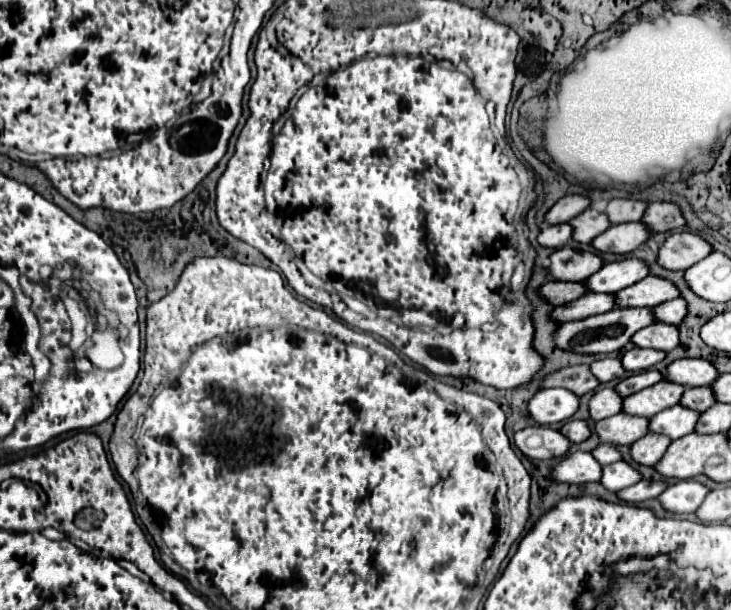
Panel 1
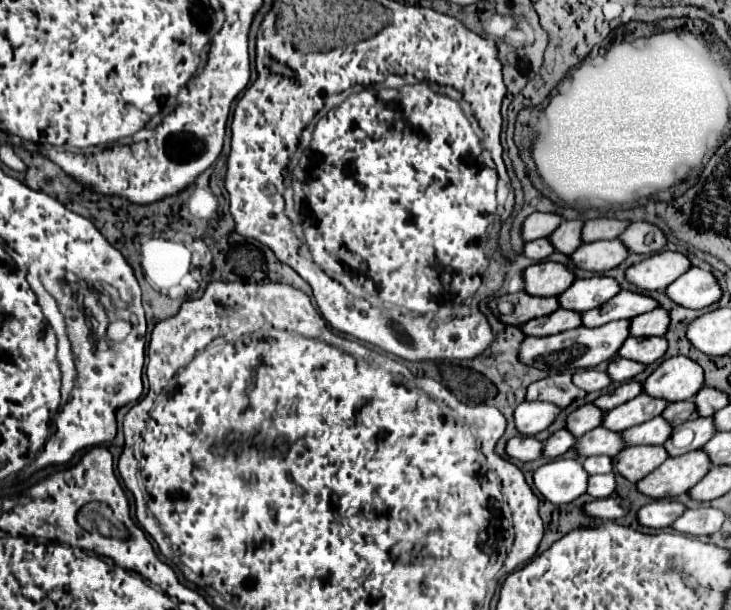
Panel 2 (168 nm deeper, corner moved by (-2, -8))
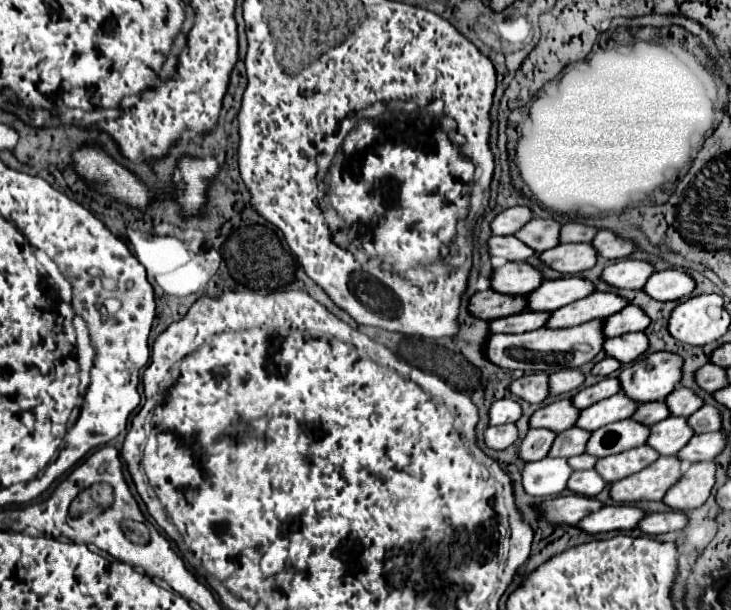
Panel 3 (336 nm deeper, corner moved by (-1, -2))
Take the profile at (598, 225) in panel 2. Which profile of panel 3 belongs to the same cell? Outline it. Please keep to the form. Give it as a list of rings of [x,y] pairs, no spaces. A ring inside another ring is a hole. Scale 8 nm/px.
[[[571,221],[563,225],[561,231],[561,243],[591,243],[593,237],[581,237],[581,235],[597,235],[597,227],[579,223],[579,221]]]

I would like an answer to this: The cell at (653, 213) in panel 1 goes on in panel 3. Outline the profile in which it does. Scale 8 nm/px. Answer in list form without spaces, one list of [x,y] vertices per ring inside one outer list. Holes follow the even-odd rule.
[[[601,229],[593,239],[593,247],[597,249],[599,257],[605,259],[623,259],[637,251],[637,243],[633,239],[625,239],[611,229]]]

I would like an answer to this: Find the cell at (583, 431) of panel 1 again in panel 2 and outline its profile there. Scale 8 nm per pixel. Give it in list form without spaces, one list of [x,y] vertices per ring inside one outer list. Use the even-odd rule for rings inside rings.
[[[560,429],[556,433],[552,433],[544,447],[542,447],[542,455],[548,457],[548,459],[556,459],[556,457],[562,457],[570,447],[574,445],[574,437],[566,431],[566,429]]]

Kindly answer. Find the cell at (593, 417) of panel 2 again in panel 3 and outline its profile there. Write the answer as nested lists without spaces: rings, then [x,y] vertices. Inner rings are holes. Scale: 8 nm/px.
[[[561,399],[555,401],[551,405],[541,407],[539,411],[535,411],[535,415],[531,417],[531,427],[545,427],[551,429],[555,433],[561,433],[565,429],[571,429],[577,423],[577,417],[581,415],[581,409],[577,409],[573,405],[571,399]]]

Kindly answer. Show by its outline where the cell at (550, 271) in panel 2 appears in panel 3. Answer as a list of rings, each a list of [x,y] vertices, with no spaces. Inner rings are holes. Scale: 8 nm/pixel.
[[[505,263],[493,271],[491,287],[503,295],[525,295],[543,283],[543,273],[529,263]]]

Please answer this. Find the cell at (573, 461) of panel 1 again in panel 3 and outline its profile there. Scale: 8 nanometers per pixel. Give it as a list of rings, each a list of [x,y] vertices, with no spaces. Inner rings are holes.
[[[545,457],[541,461],[527,463],[523,469],[523,487],[535,497],[555,497],[567,489],[567,481],[573,475],[567,459]]]

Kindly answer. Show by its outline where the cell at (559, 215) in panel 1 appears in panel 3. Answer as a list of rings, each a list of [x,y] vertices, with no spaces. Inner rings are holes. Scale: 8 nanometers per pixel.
[[[511,207],[493,219],[491,229],[511,231],[511,235],[515,235],[517,229],[521,229],[521,225],[527,225],[531,219],[533,219],[533,211],[529,207]]]

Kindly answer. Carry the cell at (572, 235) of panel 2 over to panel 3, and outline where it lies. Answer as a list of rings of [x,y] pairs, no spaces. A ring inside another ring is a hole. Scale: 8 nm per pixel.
[[[535,219],[529,221],[521,231],[517,231],[517,237],[533,247],[537,253],[543,253],[545,249],[551,249],[553,245],[561,243],[561,223],[555,219]]]

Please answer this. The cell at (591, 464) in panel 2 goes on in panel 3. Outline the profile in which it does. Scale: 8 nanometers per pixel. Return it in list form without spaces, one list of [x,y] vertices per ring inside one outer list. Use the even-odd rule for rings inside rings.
[[[583,453],[583,455],[579,455],[579,457],[569,459],[569,465],[571,465],[575,471],[579,471],[579,469],[591,469],[591,467],[595,467],[595,461],[599,461],[599,457],[593,457],[593,455],[589,455],[589,453]]]

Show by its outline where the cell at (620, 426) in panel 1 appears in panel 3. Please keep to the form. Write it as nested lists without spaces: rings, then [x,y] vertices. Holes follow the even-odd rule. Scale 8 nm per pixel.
[[[579,427],[563,431],[557,435],[557,439],[549,451],[549,457],[569,459],[569,457],[581,455],[581,453],[585,453],[585,445],[587,445],[589,437],[591,437],[591,433],[585,429],[579,429]]]

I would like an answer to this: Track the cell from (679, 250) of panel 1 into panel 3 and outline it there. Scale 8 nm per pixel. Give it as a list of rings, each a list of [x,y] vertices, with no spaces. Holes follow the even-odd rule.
[[[621,259],[613,265],[609,265],[601,279],[611,283],[613,287],[619,289],[643,289],[645,281],[653,275],[655,267],[649,261],[639,261],[639,259]]]

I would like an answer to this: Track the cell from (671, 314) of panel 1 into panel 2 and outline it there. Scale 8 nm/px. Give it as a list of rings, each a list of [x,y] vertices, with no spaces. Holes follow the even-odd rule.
[[[656,307],[644,315],[636,315],[630,319],[630,337],[652,337],[666,333],[668,315],[662,307]]]

